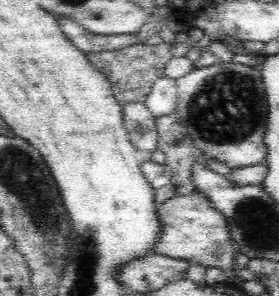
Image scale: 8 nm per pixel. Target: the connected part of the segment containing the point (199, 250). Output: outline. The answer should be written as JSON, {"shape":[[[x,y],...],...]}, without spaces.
{"shape":[[[194,190],[187,195],[175,195],[157,207],[158,219],[160,220],[160,233],[158,241],[154,244],[154,252],[169,258],[195,262],[204,267],[221,268],[233,280],[235,267],[235,245],[230,233],[230,227],[226,218],[201,194]]]}

